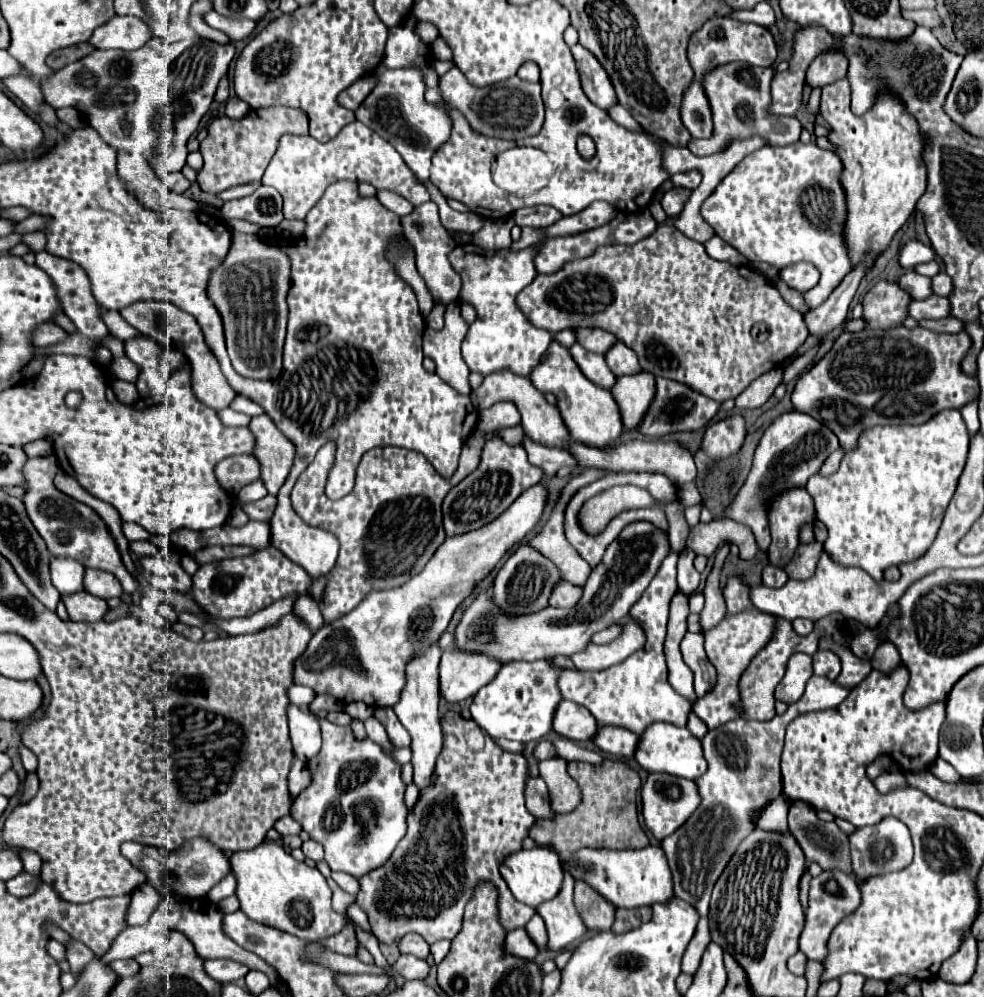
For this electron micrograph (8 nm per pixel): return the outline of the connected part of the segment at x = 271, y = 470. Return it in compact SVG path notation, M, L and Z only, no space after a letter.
M255 416L249 424L255 434L255 456L261 462L261 480L269 494L277 495L289 474L289 464L295 460L295 444L275 426L271 416Z

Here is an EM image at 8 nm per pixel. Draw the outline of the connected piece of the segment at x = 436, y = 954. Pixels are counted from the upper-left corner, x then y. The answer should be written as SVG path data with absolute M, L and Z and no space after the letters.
M439 940L439 942L435 942L435 944L431 946L431 954L433 954L433 958L435 958L435 962L437 962L437 964L447 956L449 946L451 946L451 942L449 942L449 940Z

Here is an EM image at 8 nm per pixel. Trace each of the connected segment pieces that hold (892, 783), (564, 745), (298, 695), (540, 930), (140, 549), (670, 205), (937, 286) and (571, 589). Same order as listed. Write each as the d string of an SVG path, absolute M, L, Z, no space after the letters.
M887 772L887 774L881 774L881 776L877 776L873 782L875 782L875 788L882 794L887 793L894 788L908 786L902 772Z
M563 738L563 740L555 740L553 744L557 748L557 756L565 758L567 762L569 760L583 760L583 762L591 762L591 764L601 764L603 762L603 758L601 758L599 752L585 750L585 748L581 748L579 744L575 744L571 740L565 740Z
M291 686L289 690L287 690L287 694L289 694L289 700L291 702L295 702L297 706L311 706L311 702L315 700L315 692L313 690L309 690L309 688L305 688L305 686Z
M531 918L525 926L527 934L531 936L533 942L537 942L539 950L543 950L547 946L547 928L545 928L545 922L541 918Z
M129 542L129 548L137 554L137 556L143 556L143 554L157 554L159 548L151 542Z
M673 188L673 190L663 194L661 206L667 212L667 216L679 216L683 206L685 206L685 202L689 200L689 196L691 196L689 188Z
M943 272L933 278L933 292L937 296L949 296L953 292L953 280Z
M561 582L559 586L555 586L553 594L551 594L551 606L553 608L573 608L583 596L583 588L575 586L571 582Z

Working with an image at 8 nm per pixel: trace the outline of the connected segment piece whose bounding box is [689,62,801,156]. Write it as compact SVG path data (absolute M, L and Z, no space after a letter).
M731 62L727 66L721 66L719 70L713 70L705 78L705 90L707 98L711 102L713 110L713 122L715 130L709 140L691 140L689 150L693 154L717 154L723 152L729 144L737 140L747 140L753 136L761 136L769 146L787 146L793 142L799 142L801 124L793 116L777 116L771 114L771 68L759 68L749 66L743 62Z

